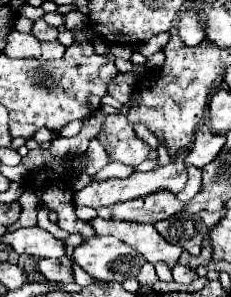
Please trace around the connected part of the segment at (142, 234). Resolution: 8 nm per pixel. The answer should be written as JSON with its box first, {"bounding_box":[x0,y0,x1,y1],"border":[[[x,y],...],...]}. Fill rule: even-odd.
{"bounding_box":[89,217,183,267],"border":[[[95,217],[89,221],[89,225],[95,229],[95,235],[113,235],[127,243],[129,247],[135,247],[149,263],[165,261],[169,267],[173,267],[183,253],[181,247],[167,243],[161,239],[157,229],[149,223],[133,223],[133,221],[119,221],[119,219],[101,219]]]}

